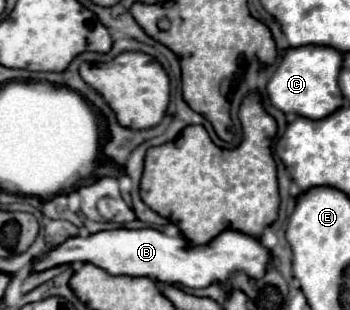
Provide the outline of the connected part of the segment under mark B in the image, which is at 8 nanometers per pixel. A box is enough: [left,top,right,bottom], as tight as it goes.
[33,228,271,288]

